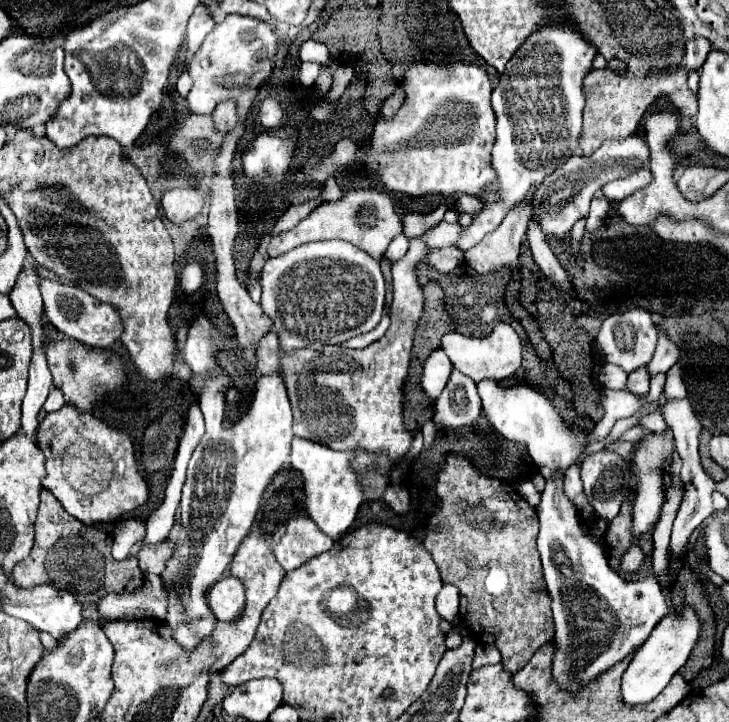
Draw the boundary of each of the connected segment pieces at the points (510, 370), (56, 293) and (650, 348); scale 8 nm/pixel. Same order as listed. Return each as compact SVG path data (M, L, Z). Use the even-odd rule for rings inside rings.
M500 322L490 336L486 338L470 338L470 336L462 336L458 332L444 334L442 350L448 354L450 362L462 374L470 376L474 382L480 382L484 378L494 378L494 380L510 378L522 362L521 339L510 324L506 322Z
M40 278L40 292L44 298L44 314L48 322L60 328L64 336L80 340L90 348L112 348L116 342L120 342L124 334L124 324L112 304L96 302L94 296L90 296L82 288L76 288L74 284L60 284L46 278Z
M632 308L628 312L612 314L604 320L604 324L598 332L598 338L596 338L596 346L606 362L618 364L626 372L632 372L652 360L656 340L658 340L658 328L652 320L652 314L644 308Z

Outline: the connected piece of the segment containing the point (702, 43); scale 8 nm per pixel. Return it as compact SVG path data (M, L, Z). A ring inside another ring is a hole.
M690 38L686 40L686 54L684 54L684 66L686 70L698 70L704 60L706 54L710 52L710 42L706 38Z

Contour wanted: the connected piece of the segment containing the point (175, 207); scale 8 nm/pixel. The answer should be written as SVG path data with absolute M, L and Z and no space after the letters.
M200 186L184 188L184 190L182 188L168 190L162 198L162 210L168 220L180 224L184 220L196 218L204 208L204 202L208 196L210 196L210 190L204 190Z

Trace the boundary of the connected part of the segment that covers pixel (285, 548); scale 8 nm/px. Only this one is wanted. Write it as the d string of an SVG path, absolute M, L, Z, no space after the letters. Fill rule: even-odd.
M296 516L288 522L288 530L282 534L280 542L272 544L270 548L280 566L288 572L302 566L310 558L328 552L332 544L334 540L324 536L324 532L320 532L312 520L306 516Z

